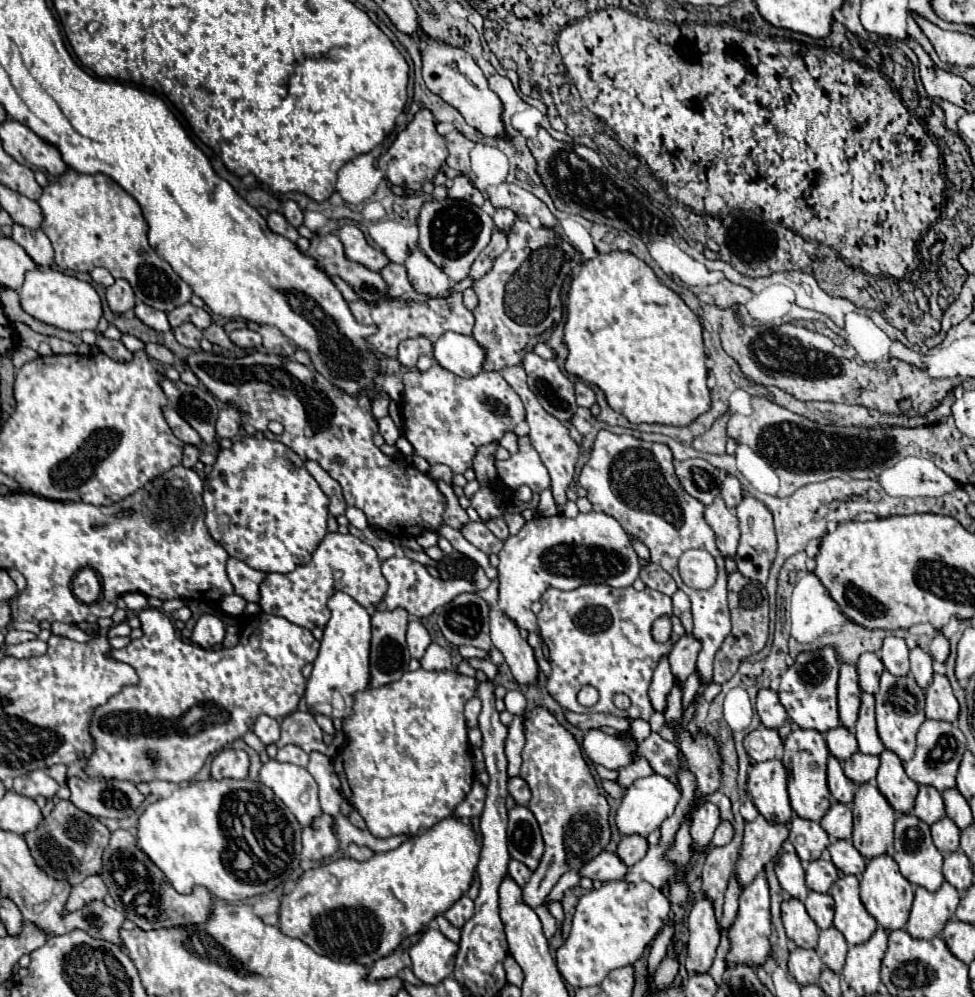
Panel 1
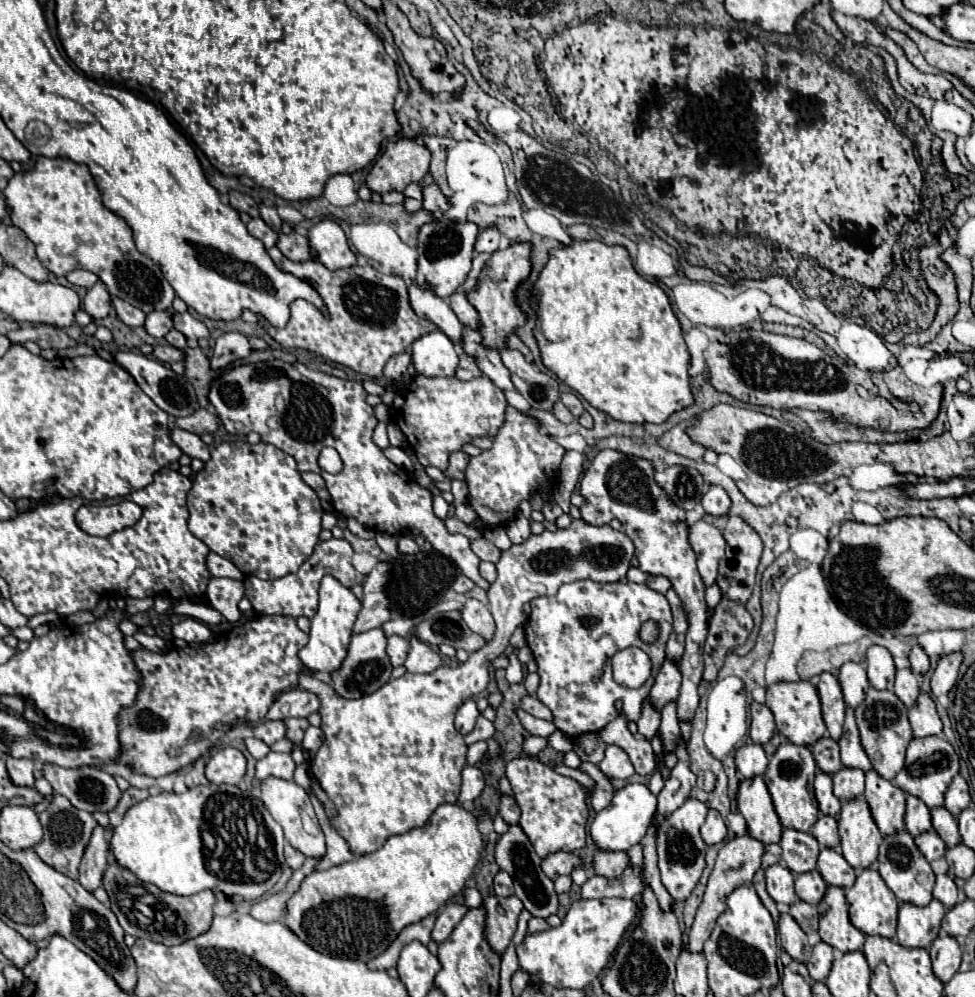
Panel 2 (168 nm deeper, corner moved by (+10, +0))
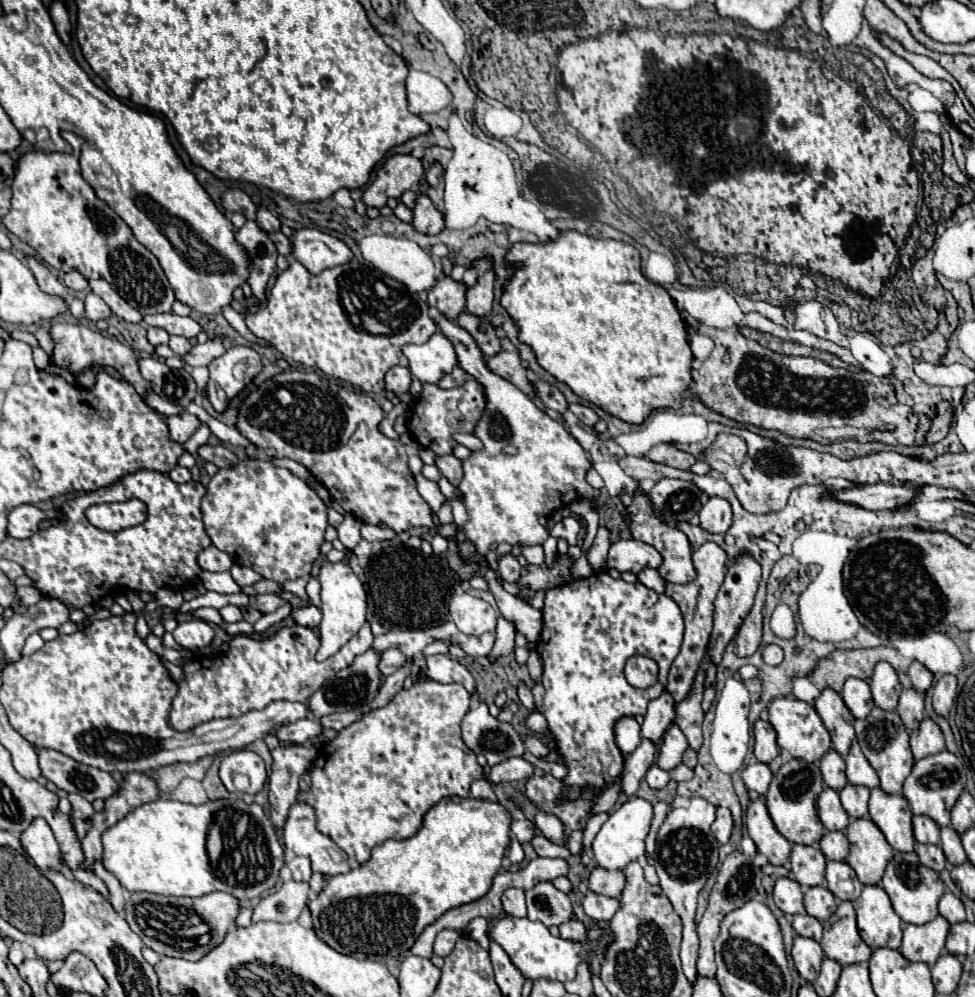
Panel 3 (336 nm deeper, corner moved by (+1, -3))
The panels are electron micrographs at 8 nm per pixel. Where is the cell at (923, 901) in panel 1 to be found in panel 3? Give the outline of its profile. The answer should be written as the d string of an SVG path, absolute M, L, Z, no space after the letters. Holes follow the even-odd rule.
M941 915L925 925L905 925L903 927L903 943L901 943L901 955L907 961L921 961L933 967L933 963L939 959L945 939L949 933L949 921Z

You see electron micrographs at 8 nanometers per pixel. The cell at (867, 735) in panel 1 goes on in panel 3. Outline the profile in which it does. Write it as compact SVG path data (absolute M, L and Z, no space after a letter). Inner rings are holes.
M853 741L851 751L845 757L845 763L847 763L847 779L851 785L861 785L867 789L879 787L877 773L873 771L873 767L869 767L869 761L861 753L861 749L857 747L857 741Z

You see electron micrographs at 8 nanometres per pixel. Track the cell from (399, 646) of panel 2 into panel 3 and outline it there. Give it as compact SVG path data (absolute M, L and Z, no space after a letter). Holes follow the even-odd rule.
M397 649L383 651L381 659L379 659L379 673L391 675L393 671L397 671L397 667L401 667L401 663L405 663L405 655L401 655L401 651L397 651Z

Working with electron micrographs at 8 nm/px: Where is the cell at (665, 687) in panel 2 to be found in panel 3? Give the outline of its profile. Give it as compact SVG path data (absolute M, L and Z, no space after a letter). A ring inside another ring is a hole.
M665 691L661 697L653 699L653 703L649 703L645 721L641 725L641 737L659 745L663 739L663 733L667 731L667 727L671 725L673 719L675 719L673 697Z

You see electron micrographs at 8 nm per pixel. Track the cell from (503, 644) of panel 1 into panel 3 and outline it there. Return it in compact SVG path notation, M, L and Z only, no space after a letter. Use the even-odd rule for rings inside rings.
M465 591L453 593L449 597L449 615L455 625L467 635L483 635L495 631L497 625L493 607L487 601L477 599Z

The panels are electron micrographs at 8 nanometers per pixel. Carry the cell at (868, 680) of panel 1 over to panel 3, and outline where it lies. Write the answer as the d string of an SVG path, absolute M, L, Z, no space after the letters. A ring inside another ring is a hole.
M847 679L841 697L855 719L865 719L873 709L869 683L863 679Z

